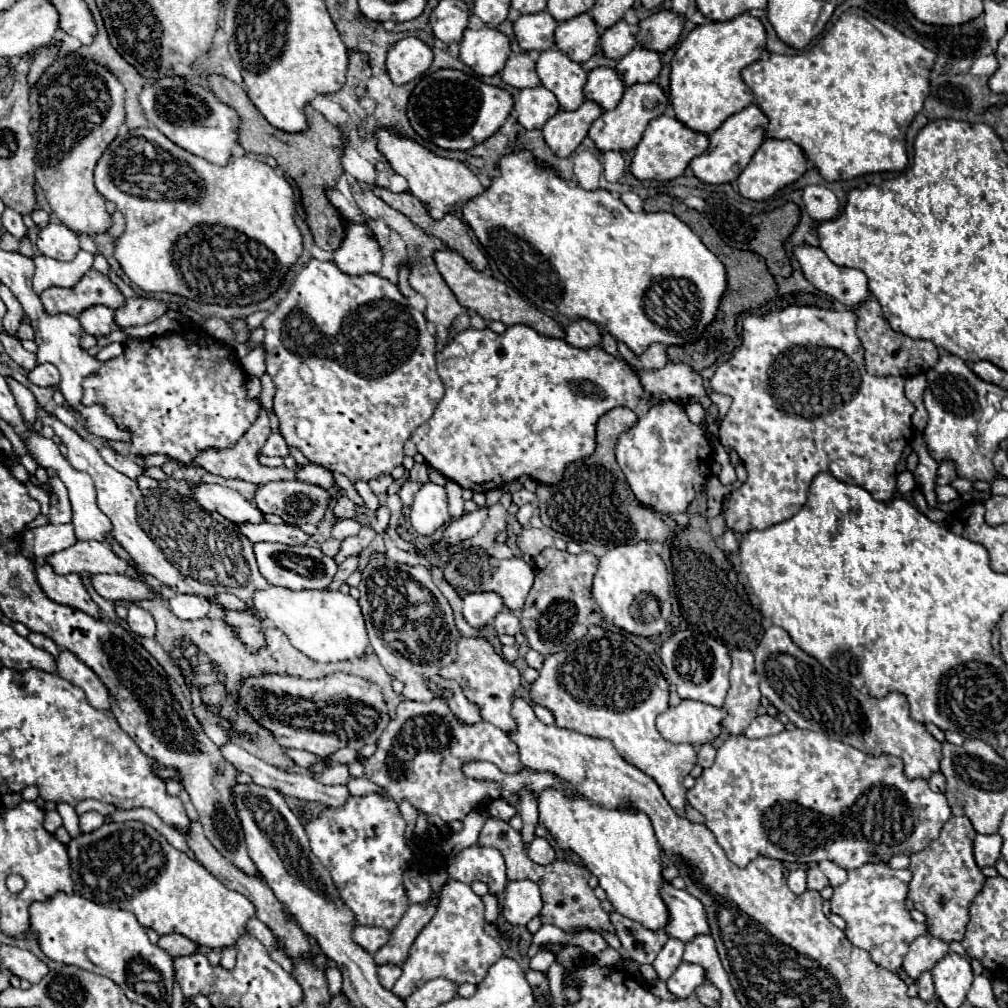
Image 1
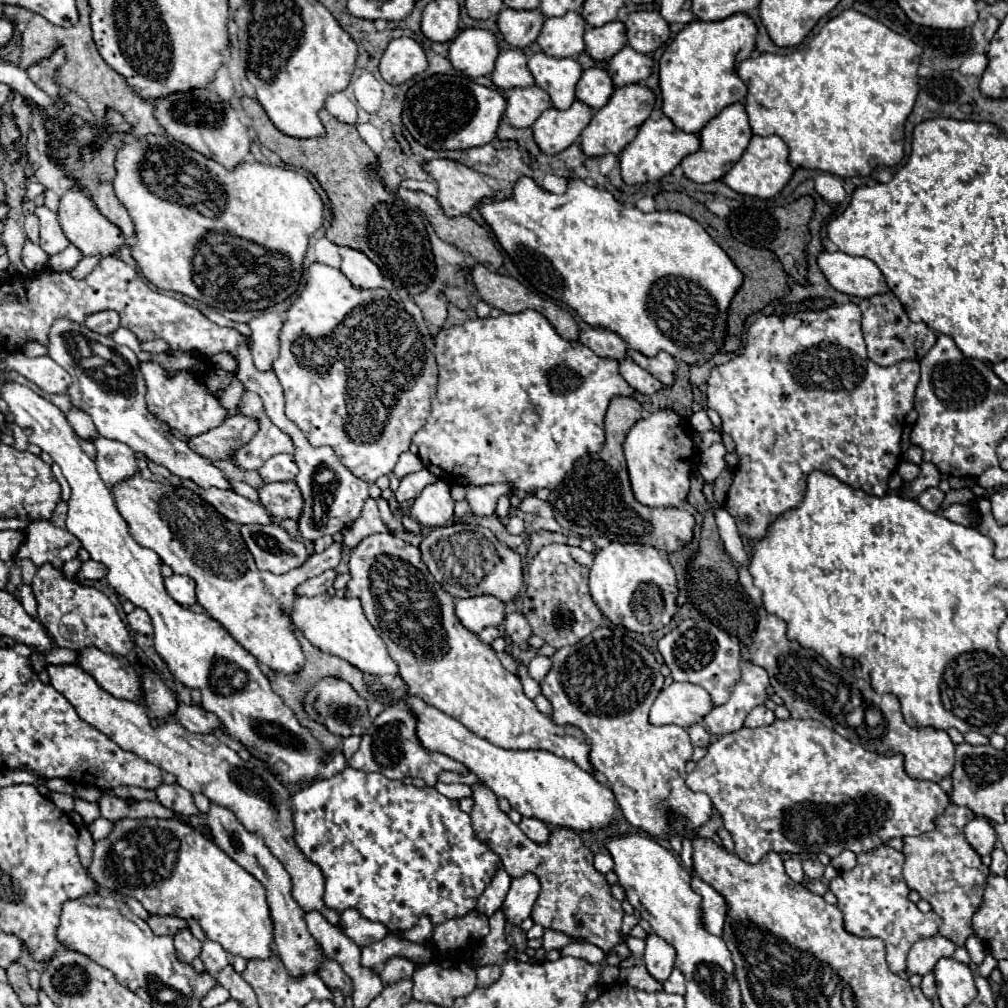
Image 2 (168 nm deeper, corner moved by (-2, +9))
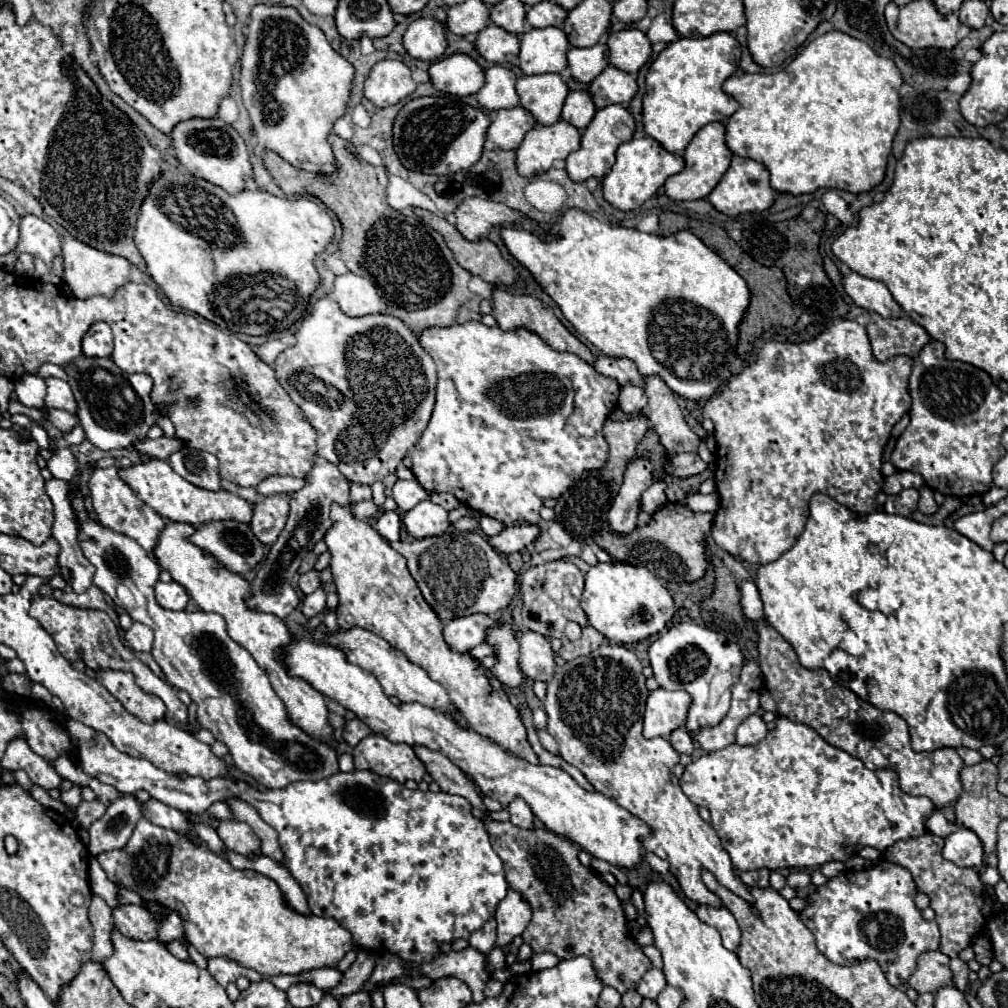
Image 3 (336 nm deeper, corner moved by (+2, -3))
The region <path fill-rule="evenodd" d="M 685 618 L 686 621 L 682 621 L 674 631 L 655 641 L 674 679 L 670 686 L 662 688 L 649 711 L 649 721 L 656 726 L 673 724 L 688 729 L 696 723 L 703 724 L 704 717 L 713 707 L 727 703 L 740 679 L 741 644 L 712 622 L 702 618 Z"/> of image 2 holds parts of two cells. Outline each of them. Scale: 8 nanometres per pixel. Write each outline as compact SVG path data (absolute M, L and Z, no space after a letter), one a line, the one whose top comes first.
M686 616L674 631L664 635L655 645L672 671L673 682L687 682L703 687L710 694L713 705L727 703L741 671L739 667L741 644L723 629L707 620Z
M671 682L670 686L664 686L656 697L652 708L649 711L649 721L656 726L679 725L684 729L696 723L703 724L703 719L706 714L713 709L710 694L693 683L687 682Z

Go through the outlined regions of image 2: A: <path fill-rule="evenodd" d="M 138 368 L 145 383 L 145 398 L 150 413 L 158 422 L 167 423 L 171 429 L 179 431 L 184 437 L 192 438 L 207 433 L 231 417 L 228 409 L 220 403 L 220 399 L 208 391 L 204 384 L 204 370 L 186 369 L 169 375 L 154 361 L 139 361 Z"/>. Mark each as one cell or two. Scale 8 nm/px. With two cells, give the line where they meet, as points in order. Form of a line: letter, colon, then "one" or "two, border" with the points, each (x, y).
A: one

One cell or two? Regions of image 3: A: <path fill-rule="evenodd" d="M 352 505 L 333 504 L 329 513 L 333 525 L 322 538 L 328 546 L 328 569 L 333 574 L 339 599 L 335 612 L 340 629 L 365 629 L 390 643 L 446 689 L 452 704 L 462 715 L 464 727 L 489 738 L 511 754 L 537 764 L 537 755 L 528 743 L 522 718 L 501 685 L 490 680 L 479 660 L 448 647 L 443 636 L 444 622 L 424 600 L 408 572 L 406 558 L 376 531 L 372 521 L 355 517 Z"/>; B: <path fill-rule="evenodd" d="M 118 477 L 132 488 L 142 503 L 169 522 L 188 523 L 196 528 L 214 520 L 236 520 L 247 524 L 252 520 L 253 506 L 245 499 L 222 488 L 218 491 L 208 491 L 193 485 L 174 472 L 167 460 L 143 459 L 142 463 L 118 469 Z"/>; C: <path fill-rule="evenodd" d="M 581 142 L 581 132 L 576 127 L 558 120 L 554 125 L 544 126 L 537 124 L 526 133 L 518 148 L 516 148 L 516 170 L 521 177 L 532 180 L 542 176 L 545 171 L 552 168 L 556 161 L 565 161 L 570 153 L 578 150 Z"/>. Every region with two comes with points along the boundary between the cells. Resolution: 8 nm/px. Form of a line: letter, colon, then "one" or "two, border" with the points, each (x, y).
A: one
B: one
C: one

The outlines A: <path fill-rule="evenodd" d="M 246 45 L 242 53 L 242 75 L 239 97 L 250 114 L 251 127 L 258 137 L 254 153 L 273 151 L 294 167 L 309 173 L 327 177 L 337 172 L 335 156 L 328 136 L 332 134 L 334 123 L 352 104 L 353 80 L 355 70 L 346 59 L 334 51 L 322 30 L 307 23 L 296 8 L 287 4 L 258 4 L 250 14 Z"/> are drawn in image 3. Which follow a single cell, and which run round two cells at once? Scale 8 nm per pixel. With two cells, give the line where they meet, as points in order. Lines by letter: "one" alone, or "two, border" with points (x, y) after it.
A: one

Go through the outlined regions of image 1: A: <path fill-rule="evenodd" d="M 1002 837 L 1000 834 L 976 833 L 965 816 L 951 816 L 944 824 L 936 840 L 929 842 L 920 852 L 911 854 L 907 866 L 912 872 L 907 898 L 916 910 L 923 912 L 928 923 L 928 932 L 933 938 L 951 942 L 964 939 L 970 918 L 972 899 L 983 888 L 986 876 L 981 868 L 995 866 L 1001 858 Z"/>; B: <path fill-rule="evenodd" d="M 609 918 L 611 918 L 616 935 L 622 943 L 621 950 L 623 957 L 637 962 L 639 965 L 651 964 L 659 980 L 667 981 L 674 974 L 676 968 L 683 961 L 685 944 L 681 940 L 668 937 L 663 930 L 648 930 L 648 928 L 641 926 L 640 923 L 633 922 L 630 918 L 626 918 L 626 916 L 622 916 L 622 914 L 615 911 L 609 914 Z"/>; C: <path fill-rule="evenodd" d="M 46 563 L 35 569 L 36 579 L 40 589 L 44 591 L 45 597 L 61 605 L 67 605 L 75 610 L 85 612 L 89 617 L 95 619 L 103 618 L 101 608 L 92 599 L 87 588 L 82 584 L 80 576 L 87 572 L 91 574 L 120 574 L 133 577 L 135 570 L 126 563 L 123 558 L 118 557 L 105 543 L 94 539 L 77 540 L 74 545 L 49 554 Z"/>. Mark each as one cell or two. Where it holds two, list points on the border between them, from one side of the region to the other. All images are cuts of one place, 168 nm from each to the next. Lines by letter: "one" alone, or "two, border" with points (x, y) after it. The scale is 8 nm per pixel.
A: two, border (976, 833), (972, 839), (972, 853), (975, 864), (980, 869)
B: two, border (669, 937), (659, 950), (651, 963)
C: two, border (46, 563), (57, 573), (66, 574), (73, 572), (79, 576)

